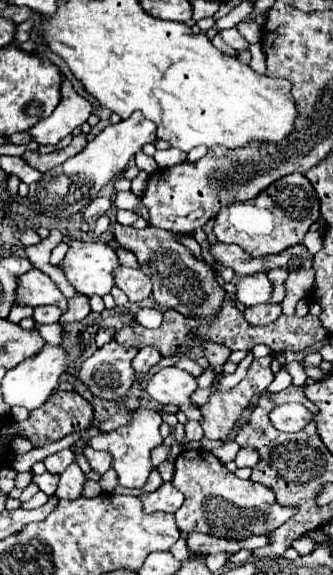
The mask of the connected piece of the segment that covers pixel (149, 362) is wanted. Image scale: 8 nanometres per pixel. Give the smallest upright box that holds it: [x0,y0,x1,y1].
[133,347,161,381]

